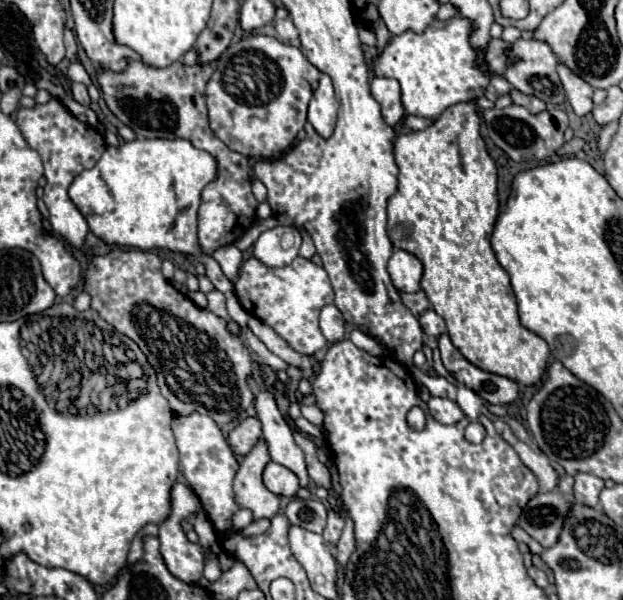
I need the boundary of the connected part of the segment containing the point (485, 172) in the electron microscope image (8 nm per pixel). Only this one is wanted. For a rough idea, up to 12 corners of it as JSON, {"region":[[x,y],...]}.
{"region":[[475,104],[397,136],[393,246],[453,346],[525,386],[521,326],[489,242],[497,168]]}

